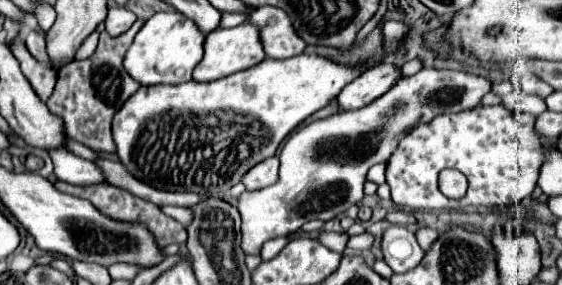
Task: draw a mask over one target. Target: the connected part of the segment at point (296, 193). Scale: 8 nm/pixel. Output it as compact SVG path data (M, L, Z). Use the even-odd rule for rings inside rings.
M422 68L418 74L400 80L394 88L390 88L384 96L374 100L372 104L338 112L324 120L316 120L298 128L280 152L280 180L274 186L266 186L262 190L244 192L238 198L238 210L242 214L242 248L246 254L260 254L260 248L266 240L286 236L290 230L302 228L304 222L322 220L322 210L336 210L336 198L346 196L364 196L362 186L366 182L366 172L370 166L378 162L386 162L396 150L402 136L410 132L418 122L430 122L438 114L462 112L480 104L482 96L492 90L492 82L484 76L470 74L464 70L438 70L438 68Z

